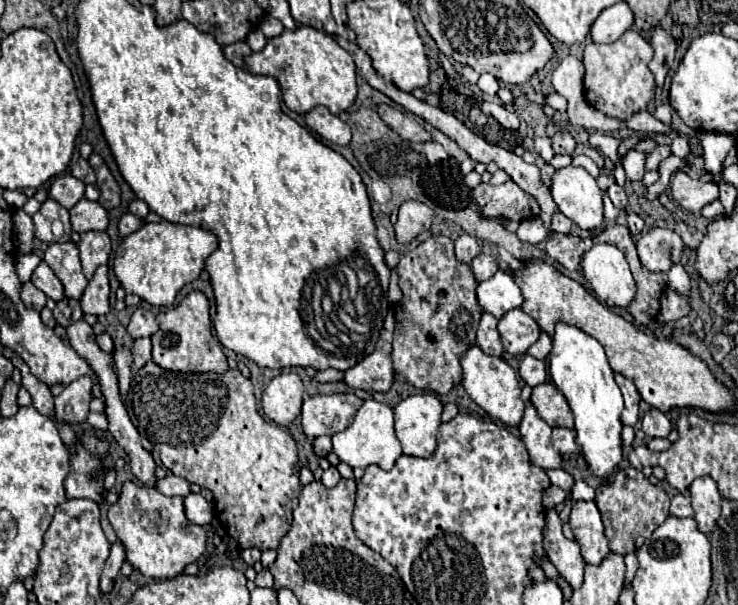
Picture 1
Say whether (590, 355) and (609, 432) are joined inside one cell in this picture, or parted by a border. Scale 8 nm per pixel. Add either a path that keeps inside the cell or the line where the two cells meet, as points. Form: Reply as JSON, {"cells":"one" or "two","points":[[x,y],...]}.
{"cells":"one","points":[[614,430]]}

